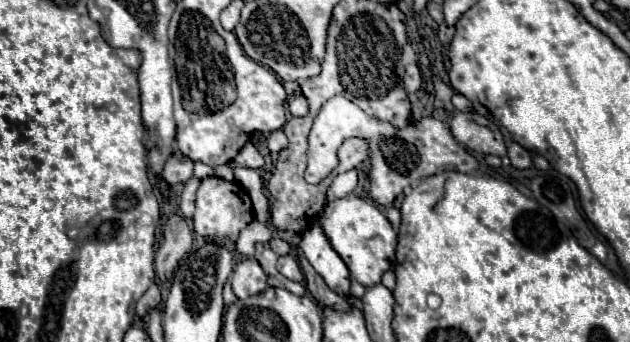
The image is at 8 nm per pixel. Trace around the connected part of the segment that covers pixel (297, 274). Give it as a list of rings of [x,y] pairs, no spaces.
[[[284,254],[278,258],[278,264],[276,264],[278,272],[282,272],[286,278],[294,280],[294,282],[304,282],[304,274],[300,270],[300,264],[298,260],[292,256],[292,254]]]

